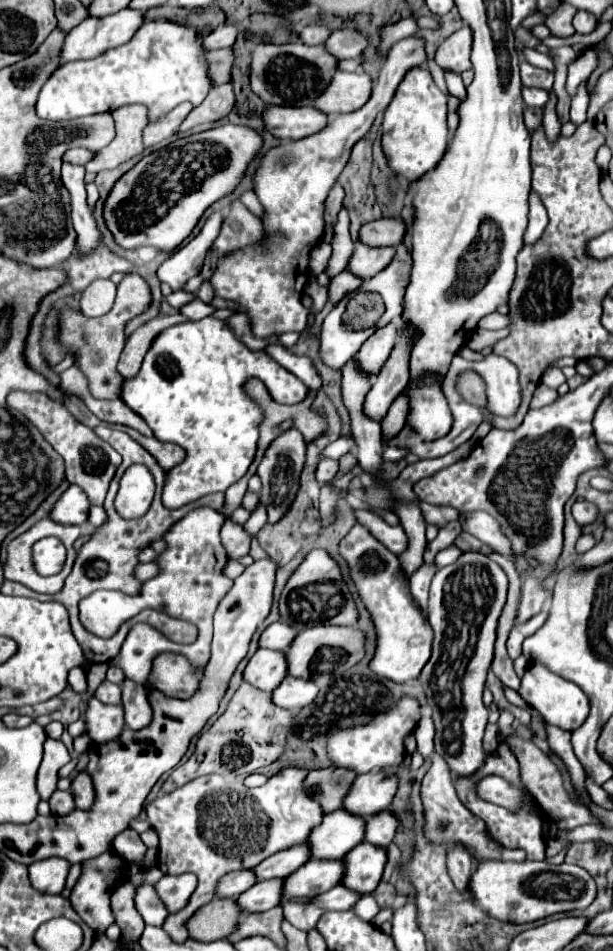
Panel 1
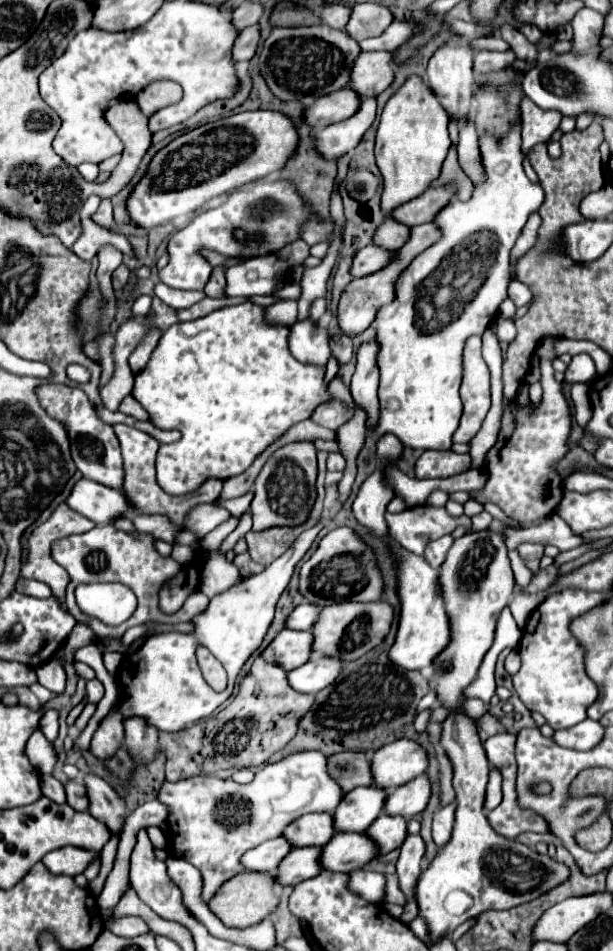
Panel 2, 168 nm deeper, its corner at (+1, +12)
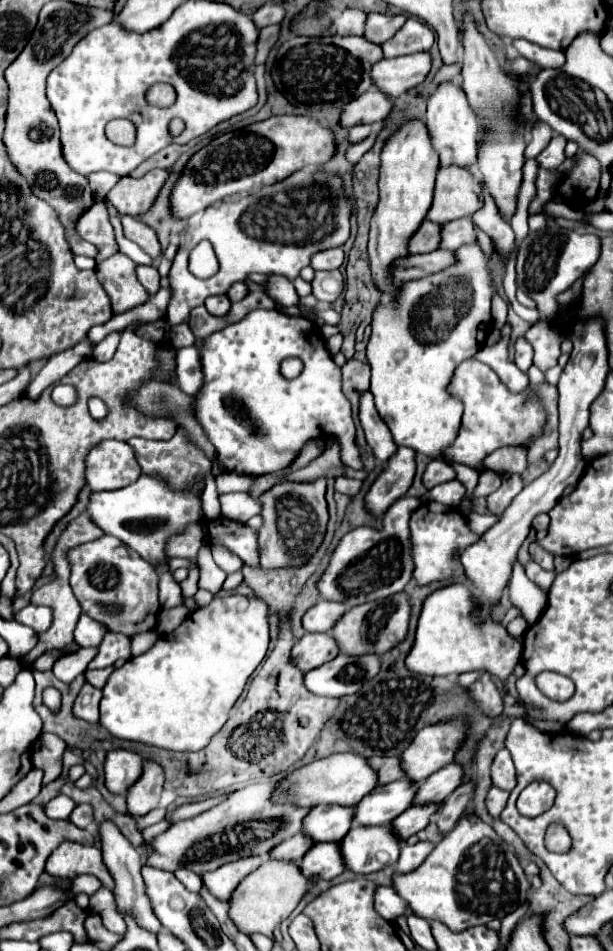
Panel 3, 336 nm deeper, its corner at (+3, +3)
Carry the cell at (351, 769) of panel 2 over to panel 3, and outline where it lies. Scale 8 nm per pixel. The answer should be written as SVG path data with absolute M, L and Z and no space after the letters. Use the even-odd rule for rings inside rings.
M374 756L374 758L370 758L370 762L372 762L372 766L378 770L378 774L380 774L380 784L388 784L388 782L398 780L398 778L404 776L402 766L400 766L400 764L402 764L400 758Z

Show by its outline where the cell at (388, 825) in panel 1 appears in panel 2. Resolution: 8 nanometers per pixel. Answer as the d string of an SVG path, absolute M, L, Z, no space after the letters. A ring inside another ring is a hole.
M420 775L412 779L410 783L396 787L394 791L388 791L386 803L384 803L384 813L390 817L404 817L412 819L414 815L422 813L430 797L430 783L426 775Z

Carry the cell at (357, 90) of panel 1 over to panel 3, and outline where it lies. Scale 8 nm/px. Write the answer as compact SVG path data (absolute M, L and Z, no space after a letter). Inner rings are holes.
M416 52L400 58L384 58L372 68L372 78L378 90L396 98L422 84L432 68L430 52Z

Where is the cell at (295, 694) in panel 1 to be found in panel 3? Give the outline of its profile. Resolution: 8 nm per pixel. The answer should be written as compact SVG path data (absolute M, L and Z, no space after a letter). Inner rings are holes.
M338 654L332 662L310 670L304 678L304 684L312 694L318 696L348 696L356 694L364 682L372 680L380 672L380 656L378 654L364 654L364 656L350 656Z

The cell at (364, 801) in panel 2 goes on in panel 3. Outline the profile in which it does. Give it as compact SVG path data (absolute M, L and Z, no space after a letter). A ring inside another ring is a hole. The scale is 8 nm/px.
M408 778L378 786L356 806L356 824L378 826L392 822L412 806L418 786L418 782L412 782Z

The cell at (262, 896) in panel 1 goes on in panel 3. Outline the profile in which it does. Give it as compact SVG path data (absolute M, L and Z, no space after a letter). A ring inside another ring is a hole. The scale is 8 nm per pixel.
M338 842L314 844L312 850L308 850L308 854L304 854L304 858L300 860L300 868L302 874L306 874L306 878L310 878L312 882L318 878L332 880L334 876L346 870L340 854L340 844Z

